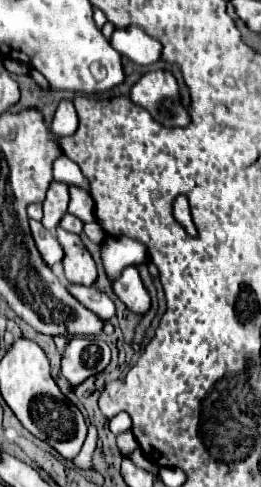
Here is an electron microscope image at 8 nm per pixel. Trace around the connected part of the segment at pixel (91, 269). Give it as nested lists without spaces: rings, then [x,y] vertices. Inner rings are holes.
[[[58,228],[58,242],[64,250],[62,262],[64,262],[66,280],[72,284],[92,286],[97,278],[96,264],[86,246],[80,242],[80,236]]]

